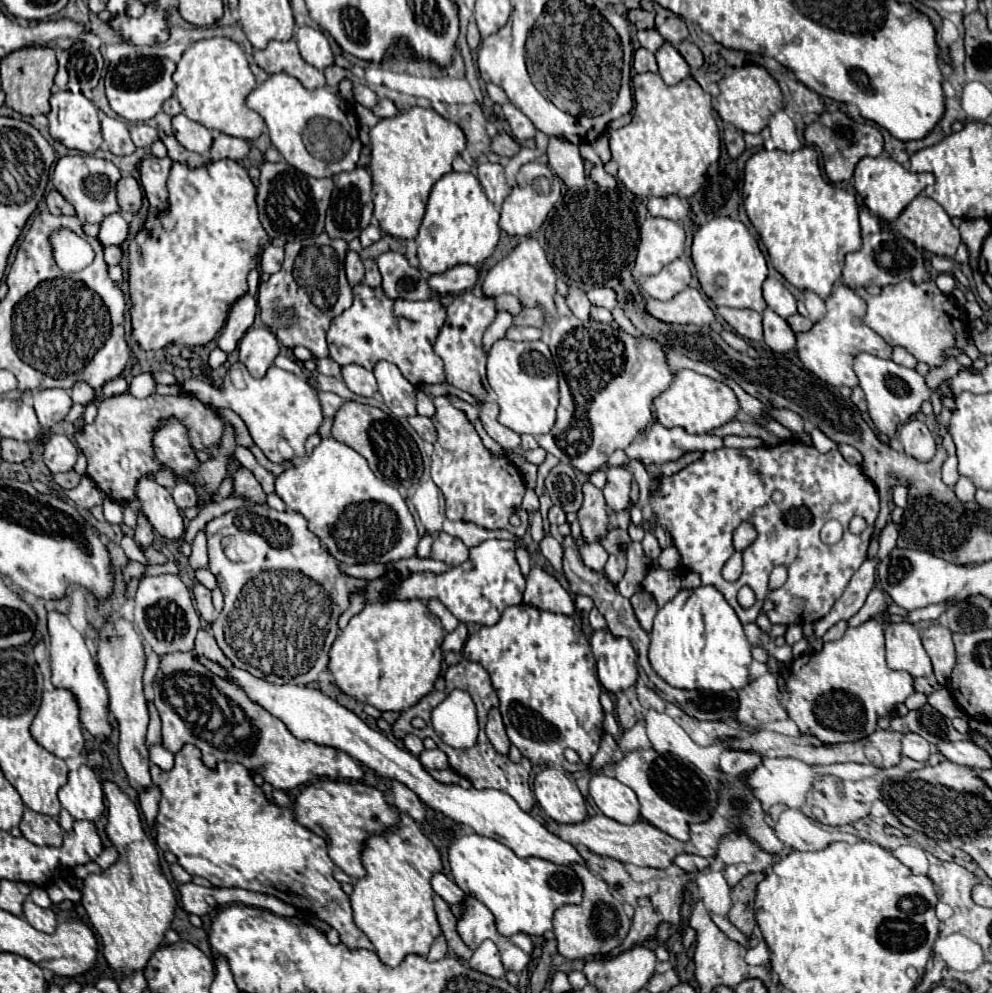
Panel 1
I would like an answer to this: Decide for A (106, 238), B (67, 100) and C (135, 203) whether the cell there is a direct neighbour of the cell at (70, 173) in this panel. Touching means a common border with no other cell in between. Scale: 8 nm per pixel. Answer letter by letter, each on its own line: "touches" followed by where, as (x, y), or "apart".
A: touches (107, 216)
B: touches (88, 153)
C: touches (116, 192)

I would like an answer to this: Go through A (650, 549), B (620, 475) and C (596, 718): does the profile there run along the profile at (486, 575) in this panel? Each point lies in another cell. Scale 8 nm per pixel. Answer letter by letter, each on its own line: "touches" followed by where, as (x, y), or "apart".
A: apart
B: apart
C: touches (501, 616)

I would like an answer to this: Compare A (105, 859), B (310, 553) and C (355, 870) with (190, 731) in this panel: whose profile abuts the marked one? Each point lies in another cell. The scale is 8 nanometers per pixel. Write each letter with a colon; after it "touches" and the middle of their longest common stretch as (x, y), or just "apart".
A: apart
B: touches (219, 646)
C: touches (332, 779)

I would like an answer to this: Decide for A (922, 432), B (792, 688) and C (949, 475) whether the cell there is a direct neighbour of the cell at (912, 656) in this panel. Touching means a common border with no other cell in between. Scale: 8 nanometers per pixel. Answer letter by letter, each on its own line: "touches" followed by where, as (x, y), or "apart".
A: apart
B: touches (886, 660)
C: apart

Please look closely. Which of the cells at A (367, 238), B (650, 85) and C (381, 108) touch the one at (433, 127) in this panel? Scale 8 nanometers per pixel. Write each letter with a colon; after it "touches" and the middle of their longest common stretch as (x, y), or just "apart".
A: touches (379, 224)
B: apart
C: touches (388, 117)

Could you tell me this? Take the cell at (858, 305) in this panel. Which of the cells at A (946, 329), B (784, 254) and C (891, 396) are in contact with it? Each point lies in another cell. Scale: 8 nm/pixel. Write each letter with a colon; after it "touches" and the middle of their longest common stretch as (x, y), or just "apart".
A: touches (870, 326)
B: touches (832, 290)
C: touches (871, 354)

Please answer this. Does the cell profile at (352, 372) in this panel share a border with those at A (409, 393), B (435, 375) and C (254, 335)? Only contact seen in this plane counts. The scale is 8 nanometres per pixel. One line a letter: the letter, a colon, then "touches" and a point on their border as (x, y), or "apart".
A: touches (376, 382)
B: touches (357, 364)
C: apart

